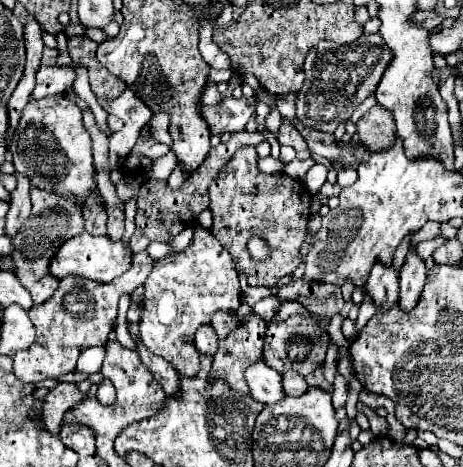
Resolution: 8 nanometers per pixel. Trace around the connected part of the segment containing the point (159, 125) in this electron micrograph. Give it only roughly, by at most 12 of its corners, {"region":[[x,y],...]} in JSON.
{"region":[[169,115],[151,117],[155,141],[171,145]]}

